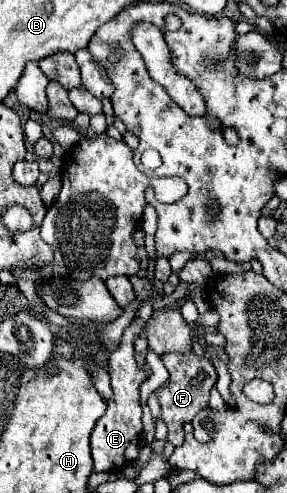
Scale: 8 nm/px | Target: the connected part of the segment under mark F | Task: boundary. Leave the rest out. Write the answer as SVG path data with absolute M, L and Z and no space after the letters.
M194 353L190 355L164 355L164 365L170 371L170 381L166 385L162 385L156 393L162 405L162 419L166 421L168 427L168 443L172 443L174 447L184 443L184 423L190 423L202 409L208 407L208 397L210 397L210 389L216 385L216 371L212 367L210 361L206 361L204 357L198 357Z

